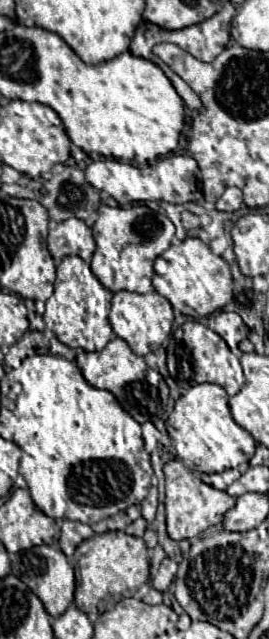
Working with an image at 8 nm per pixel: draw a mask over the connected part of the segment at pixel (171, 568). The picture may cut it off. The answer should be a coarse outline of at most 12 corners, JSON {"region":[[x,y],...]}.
{"region":[[163,559],[157,575],[151,579],[153,589],[163,593],[175,579],[177,565]]}

